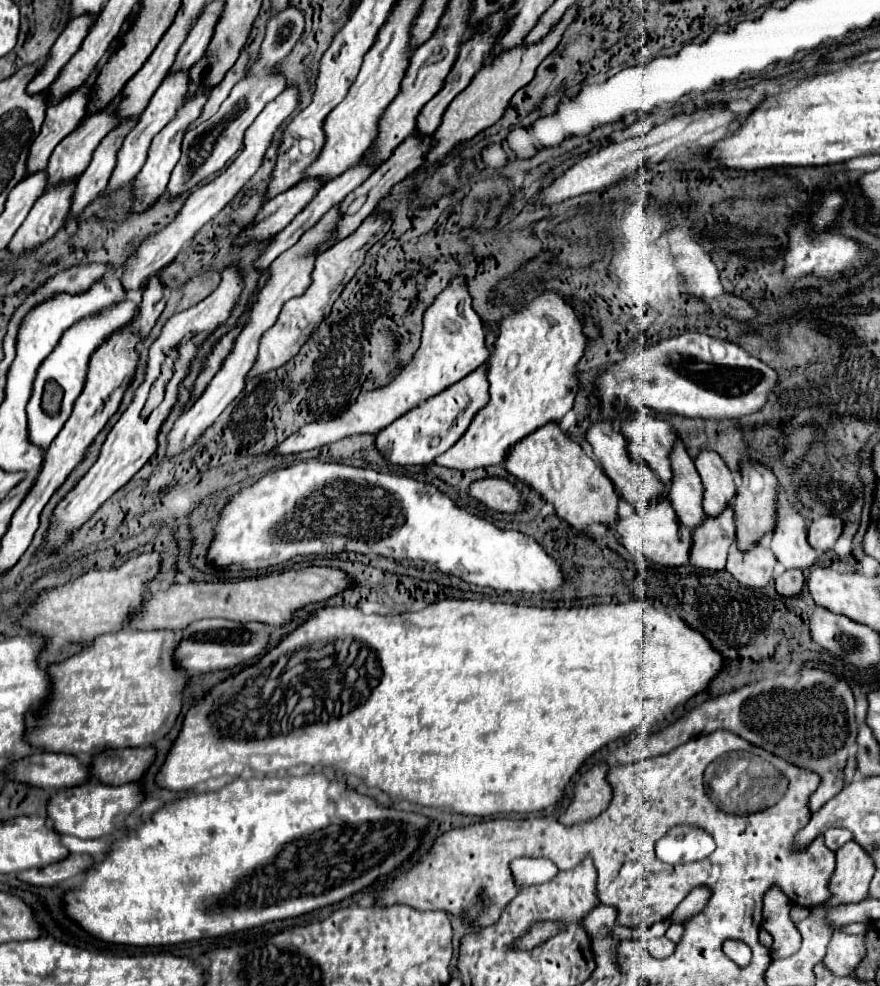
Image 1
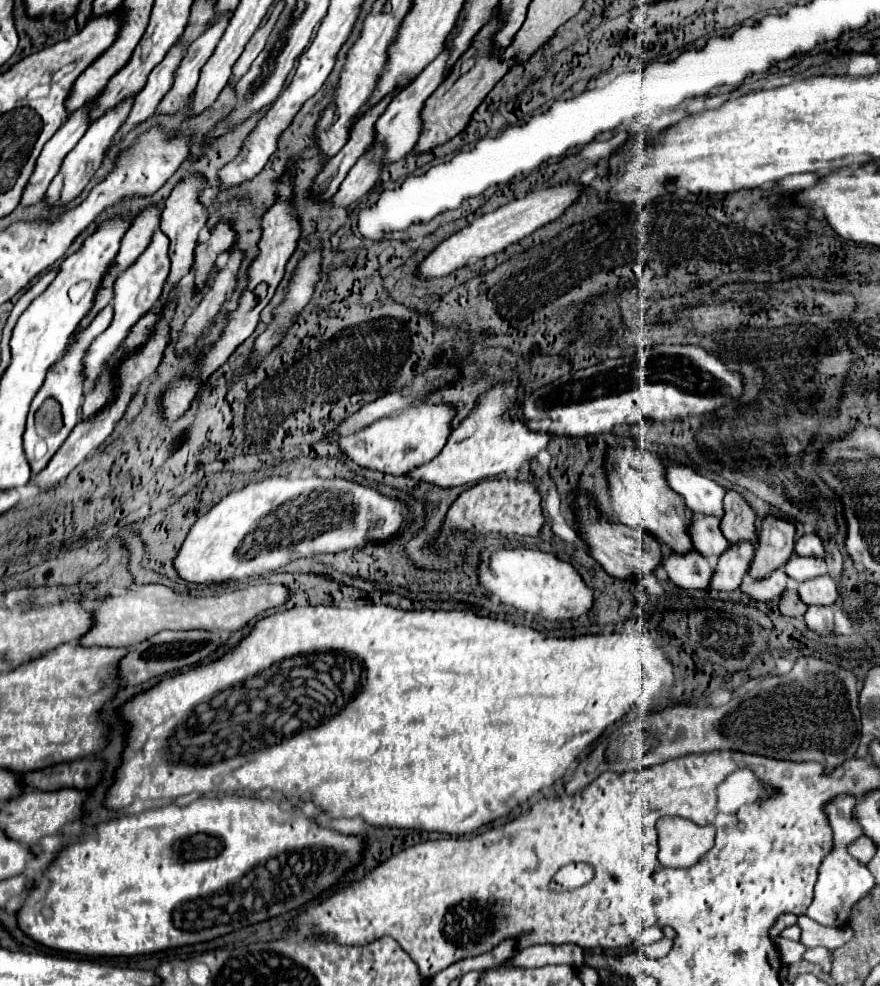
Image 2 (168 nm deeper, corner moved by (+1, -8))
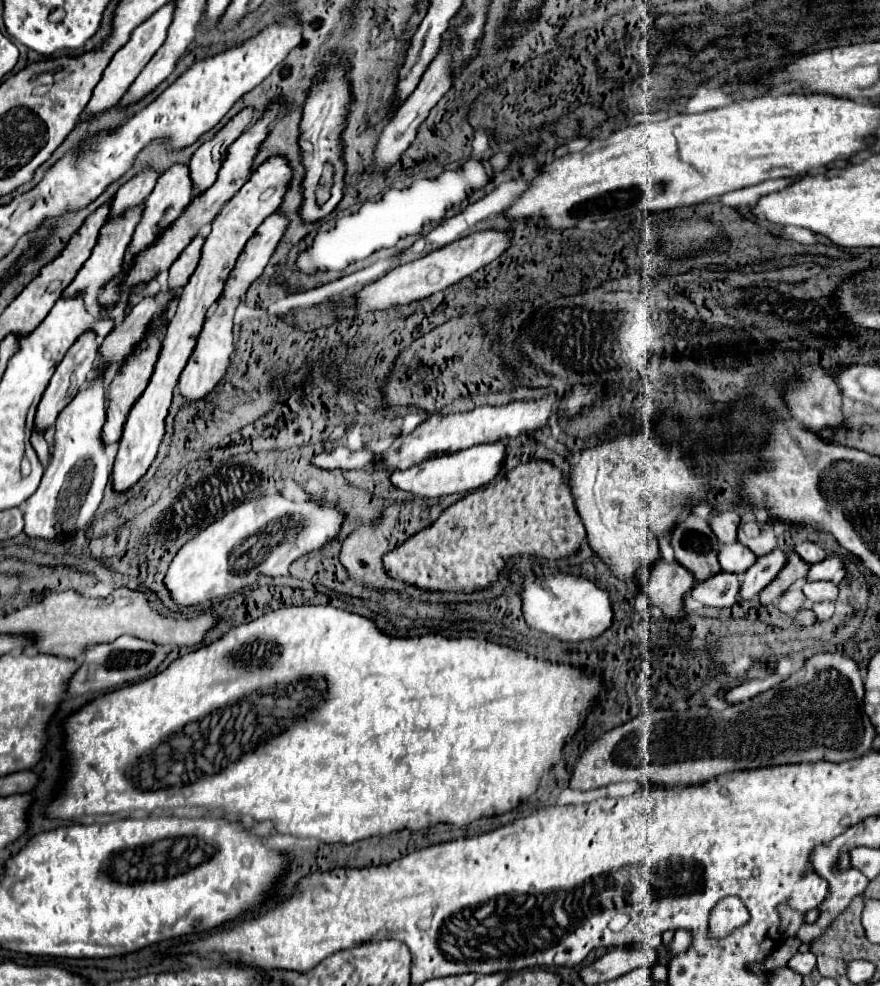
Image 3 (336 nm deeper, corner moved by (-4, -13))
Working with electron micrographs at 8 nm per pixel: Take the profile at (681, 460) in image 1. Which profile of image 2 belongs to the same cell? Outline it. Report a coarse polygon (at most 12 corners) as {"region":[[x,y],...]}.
{"region":[[694,516],[690,536],[706,558],[730,546],[714,516]]}

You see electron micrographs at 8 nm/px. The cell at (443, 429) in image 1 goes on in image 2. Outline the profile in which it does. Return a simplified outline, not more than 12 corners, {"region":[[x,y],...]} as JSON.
{"region":[[410,406],[338,448],[362,468],[402,476],[444,448],[454,410]]}

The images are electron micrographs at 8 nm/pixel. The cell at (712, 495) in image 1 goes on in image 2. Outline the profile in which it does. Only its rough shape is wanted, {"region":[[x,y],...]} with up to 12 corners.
{"region":[[726,490],[720,530],[732,544],[756,542],[758,516]]}

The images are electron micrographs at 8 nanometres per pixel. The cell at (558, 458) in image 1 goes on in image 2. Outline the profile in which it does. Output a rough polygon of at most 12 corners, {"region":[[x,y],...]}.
{"region":[[586,494],[574,508],[584,542],[610,576],[650,576],[662,546],[602,518]]}

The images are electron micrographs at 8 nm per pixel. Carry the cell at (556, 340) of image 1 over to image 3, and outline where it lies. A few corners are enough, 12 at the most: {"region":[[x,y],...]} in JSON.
{"region":[[503,443],[475,445],[395,471],[421,497],[467,493],[499,475]]}

